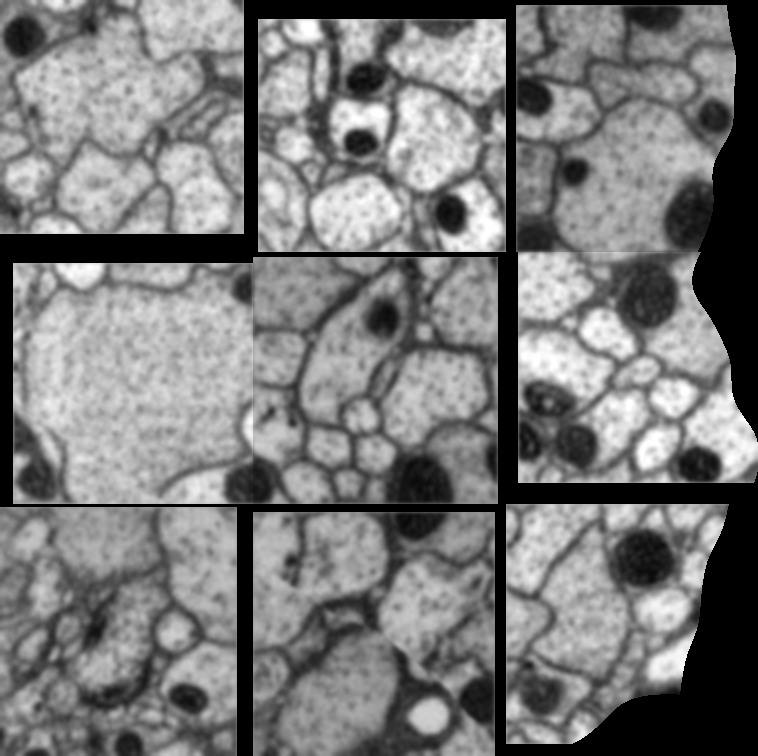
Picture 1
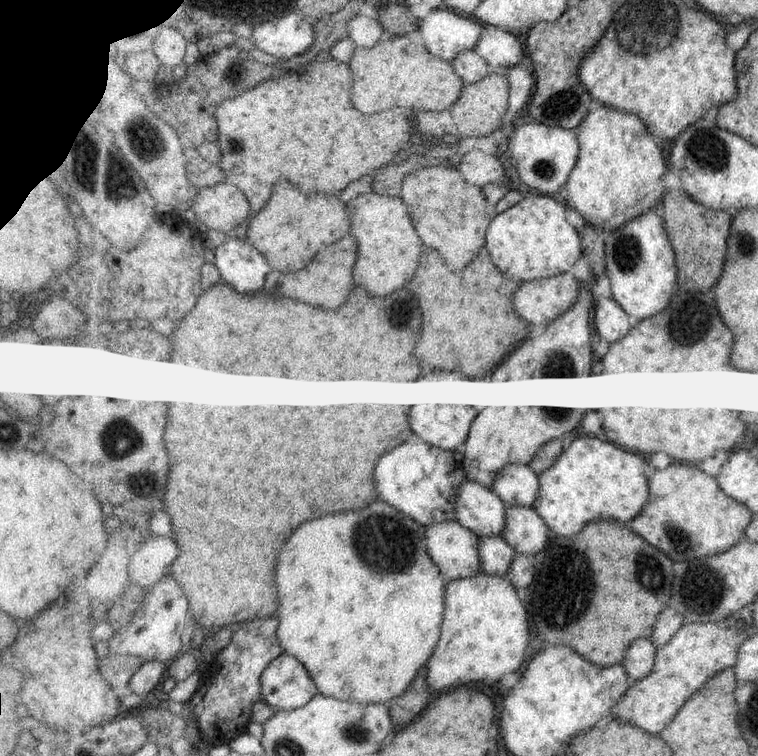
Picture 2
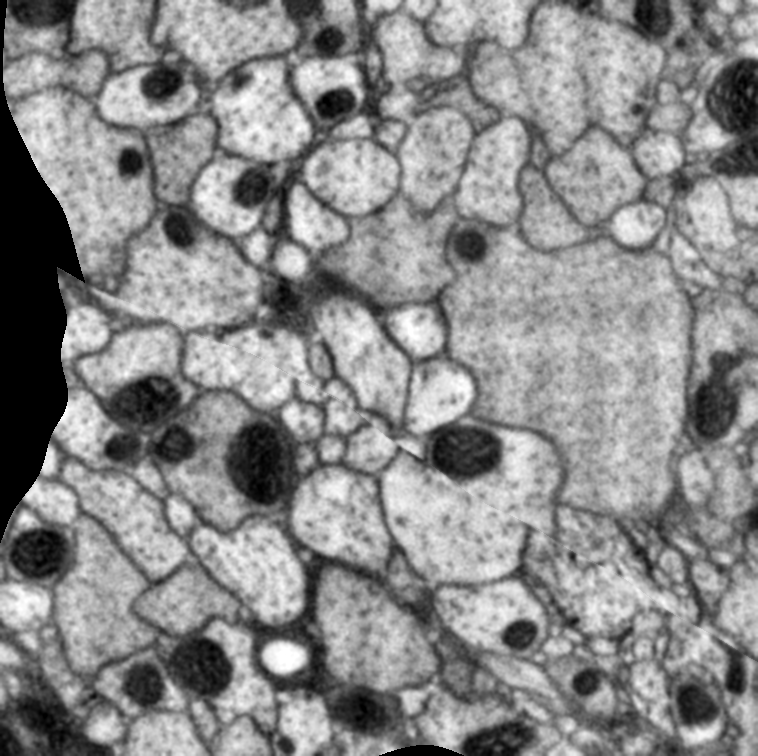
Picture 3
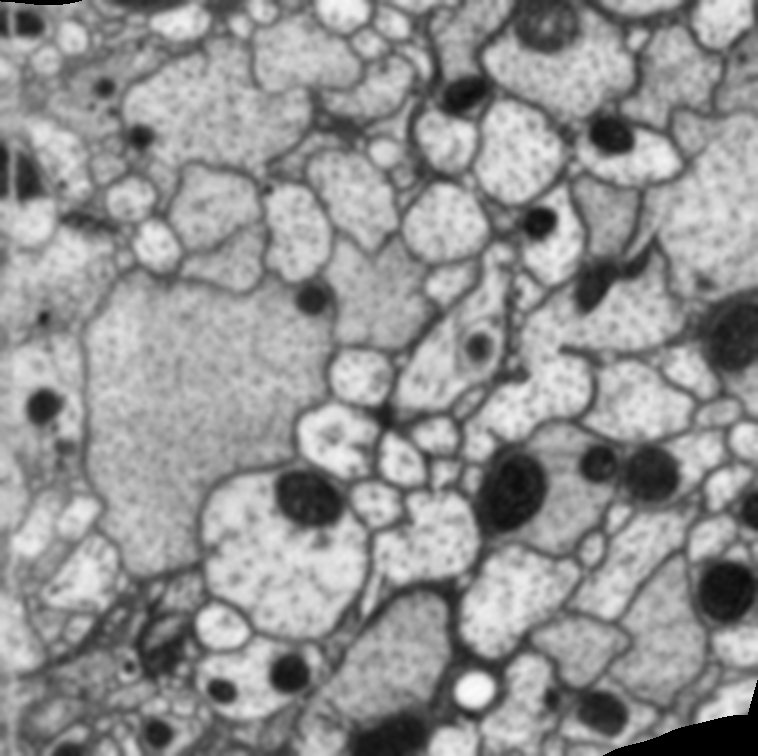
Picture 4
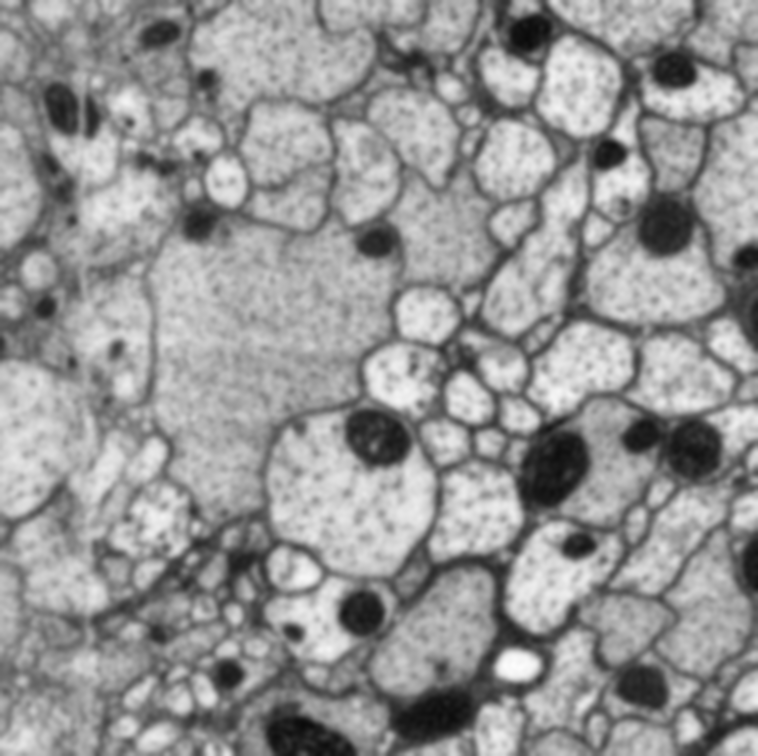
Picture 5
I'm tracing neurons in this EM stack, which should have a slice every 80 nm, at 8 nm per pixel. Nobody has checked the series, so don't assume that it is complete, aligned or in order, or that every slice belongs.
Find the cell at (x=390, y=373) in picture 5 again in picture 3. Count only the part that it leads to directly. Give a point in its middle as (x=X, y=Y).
(x=437, y=393)

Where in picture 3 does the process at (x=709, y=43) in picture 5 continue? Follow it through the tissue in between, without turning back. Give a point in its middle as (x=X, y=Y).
(x=114, y=15)

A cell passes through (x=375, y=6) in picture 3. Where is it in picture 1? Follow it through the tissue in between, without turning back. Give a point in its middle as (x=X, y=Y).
(x=306, y=30)

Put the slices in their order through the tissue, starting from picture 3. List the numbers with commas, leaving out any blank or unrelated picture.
3, 1, 2, 4, 5

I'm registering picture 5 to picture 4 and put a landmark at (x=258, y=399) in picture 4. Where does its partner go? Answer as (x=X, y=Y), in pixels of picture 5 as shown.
(x=329, y=341)

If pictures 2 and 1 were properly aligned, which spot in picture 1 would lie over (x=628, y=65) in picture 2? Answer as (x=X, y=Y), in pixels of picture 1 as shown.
(x=426, y=40)

